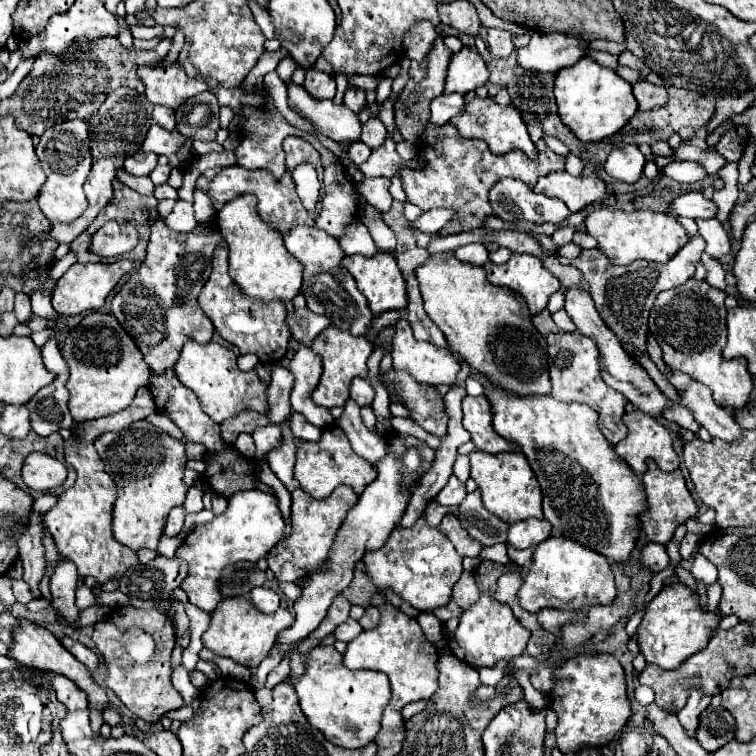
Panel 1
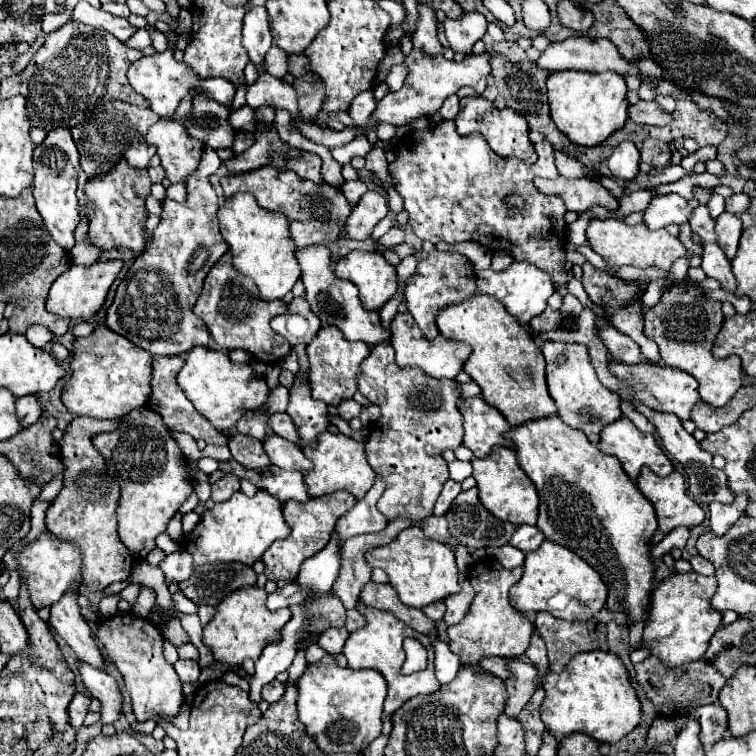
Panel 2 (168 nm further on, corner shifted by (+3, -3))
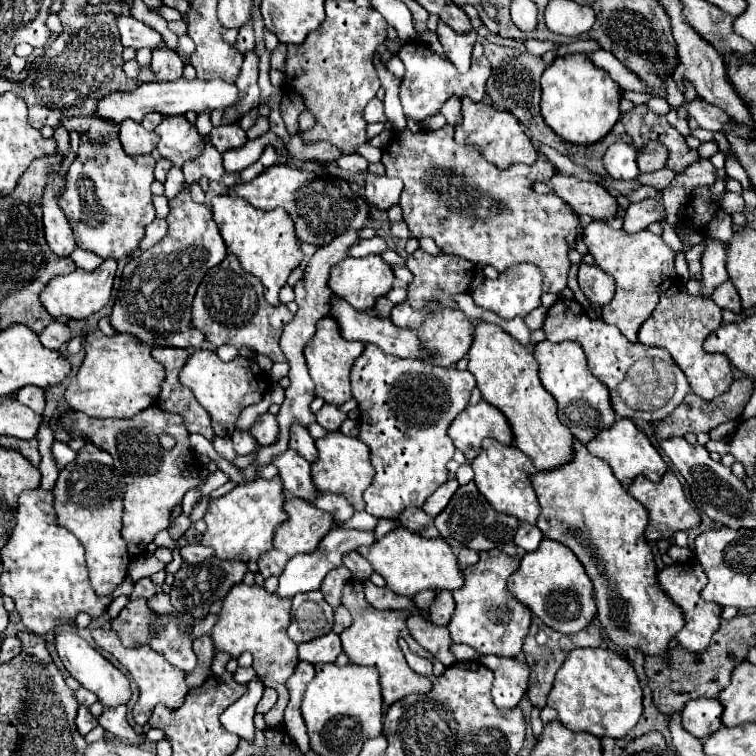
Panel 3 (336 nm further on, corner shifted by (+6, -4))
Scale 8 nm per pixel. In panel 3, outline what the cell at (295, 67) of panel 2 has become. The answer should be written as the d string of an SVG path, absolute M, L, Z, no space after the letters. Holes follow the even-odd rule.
M278 43L278 47L270 55L270 65L272 65L272 69L284 71L284 61L286 61L286 45Z

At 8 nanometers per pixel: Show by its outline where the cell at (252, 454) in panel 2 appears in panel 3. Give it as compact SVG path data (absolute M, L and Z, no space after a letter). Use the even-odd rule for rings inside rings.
M214 435L214 439L212 439L212 445L214 445L216 453L218 453L222 459L226 459L226 461L232 461L232 459L236 457L230 437L218 437L218 435Z

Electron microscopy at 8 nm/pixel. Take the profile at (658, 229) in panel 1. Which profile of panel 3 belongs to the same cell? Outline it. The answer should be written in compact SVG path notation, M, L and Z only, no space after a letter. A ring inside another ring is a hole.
M604 221L588 223L582 233L582 241L586 243L590 255L596 259L596 265L616 281L616 295L608 305L602 307L602 319L610 325L616 325L630 343L636 343L640 325L654 311L660 293L666 291L666 283L676 277L676 253L662 241L660 235L650 231L628 235L624 231L610 229Z

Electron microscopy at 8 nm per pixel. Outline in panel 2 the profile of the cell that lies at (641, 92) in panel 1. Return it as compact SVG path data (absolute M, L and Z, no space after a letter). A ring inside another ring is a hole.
M647 100L631 104L629 118L637 124L649 124L649 126L663 126L671 122L671 114L667 110L663 110L657 102L647 102Z

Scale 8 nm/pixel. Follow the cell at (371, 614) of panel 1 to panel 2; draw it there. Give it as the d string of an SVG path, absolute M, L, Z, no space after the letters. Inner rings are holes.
M349 610L347 612L347 624L345 624L345 628L349 630L349 632L355 632L355 630L359 630L359 628L363 628L365 626L365 616L359 612L359 610Z

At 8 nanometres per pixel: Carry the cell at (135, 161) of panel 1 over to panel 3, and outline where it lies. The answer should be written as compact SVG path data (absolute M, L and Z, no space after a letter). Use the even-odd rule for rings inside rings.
M124 119L120 123L120 141L126 153L150 153L158 145L158 137L154 131L146 131L140 123L132 119Z

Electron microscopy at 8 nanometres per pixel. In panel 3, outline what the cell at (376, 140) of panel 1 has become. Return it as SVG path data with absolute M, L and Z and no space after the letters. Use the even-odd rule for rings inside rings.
M366 175L366 185L364 185L364 197L380 211L388 211L390 207L398 205L402 191L402 181L390 179L390 177L374 177Z

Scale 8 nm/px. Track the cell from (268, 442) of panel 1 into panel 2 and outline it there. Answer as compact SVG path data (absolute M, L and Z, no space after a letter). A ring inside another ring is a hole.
M269 436L265 442L265 452L269 454L271 462L283 470L299 470L299 472L307 472L313 464L309 458L305 458L305 454L301 452L301 448L293 442L283 440L281 436Z

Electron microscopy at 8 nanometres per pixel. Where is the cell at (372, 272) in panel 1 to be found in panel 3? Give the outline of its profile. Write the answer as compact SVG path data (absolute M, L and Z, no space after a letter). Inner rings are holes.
M368 255L368 257L360 257L360 259L346 257L338 265L334 265L330 271L328 287L336 297L348 301L356 311L370 311L374 307L376 299L386 295L392 289L392 283L394 283L392 267L388 263L384 263L380 255Z

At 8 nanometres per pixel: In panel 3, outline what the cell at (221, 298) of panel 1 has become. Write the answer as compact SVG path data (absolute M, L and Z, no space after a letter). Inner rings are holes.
M228 253L220 265L212 267L204 275L192 303L192 325L198 327L212 345L234 345L236 349L248 347L256 353L270 357L272 361L286 361L278 341L282 327L290 321L292 313L286 309L286 305L280 305L278 309L274 305L268 305L260 279L246 273L232 253Z

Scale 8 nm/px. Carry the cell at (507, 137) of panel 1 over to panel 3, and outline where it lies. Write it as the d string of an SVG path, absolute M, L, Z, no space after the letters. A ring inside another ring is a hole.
M462 99L462 121L456 125L456 141L460 145L474 145L478 147L480 155L488 159L488 163L496 167L510 167L512 163L526 163L532 165L538 157L532 141L522 131L518 119L508 111L496 111L492 105L478 101L472 103L472 99Z

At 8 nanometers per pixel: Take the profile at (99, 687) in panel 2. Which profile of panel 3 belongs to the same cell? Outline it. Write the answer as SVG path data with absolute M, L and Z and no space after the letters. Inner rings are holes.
M118 705L118 707L112 707L112 709L104 709L102 715L100 715L100 725L108 733L112 733L112 735L116 735L116 737L120 737L120 739L124 739L128 743L134 743L134 745L142 745L144 743L144 739L126 721L126 707L124 705Z

